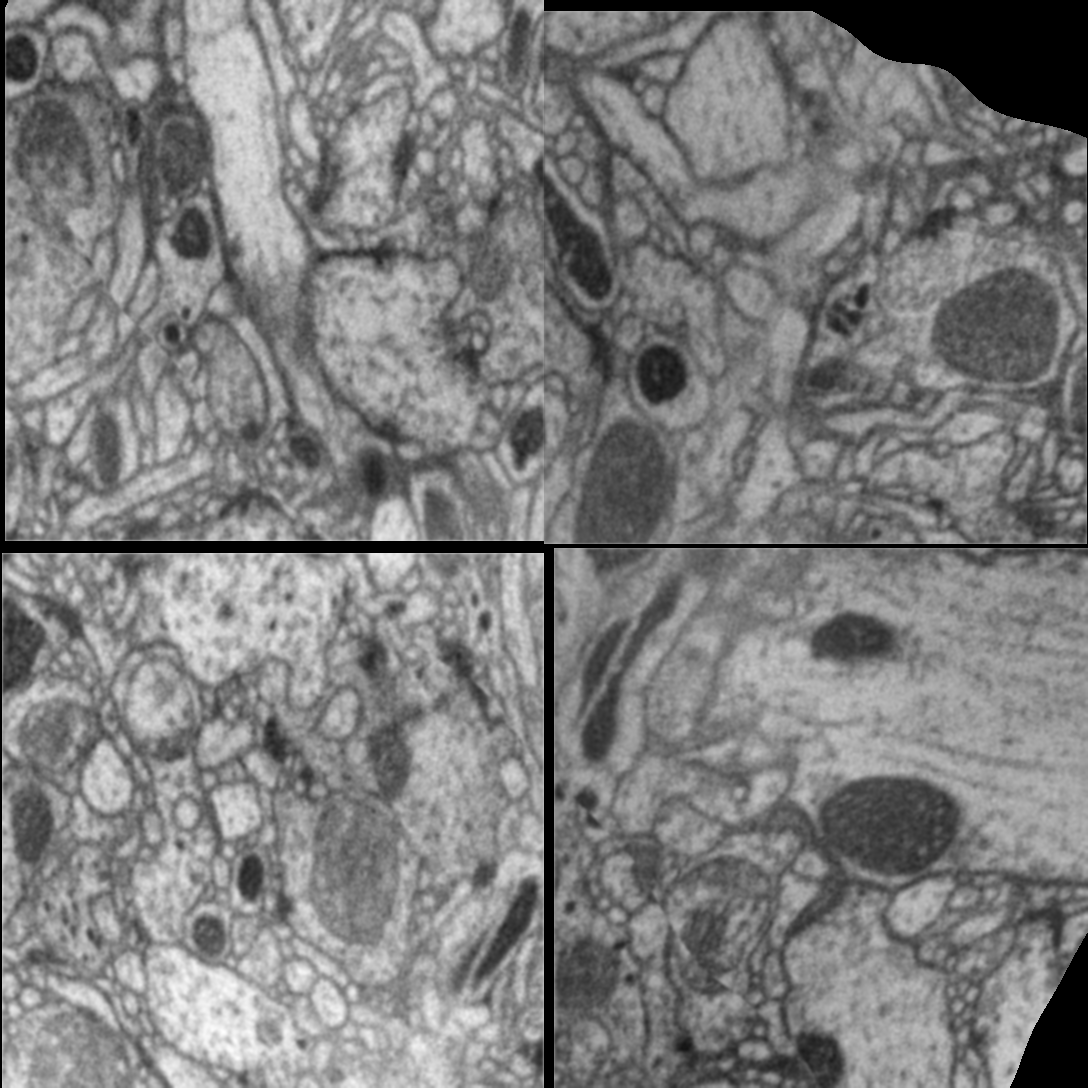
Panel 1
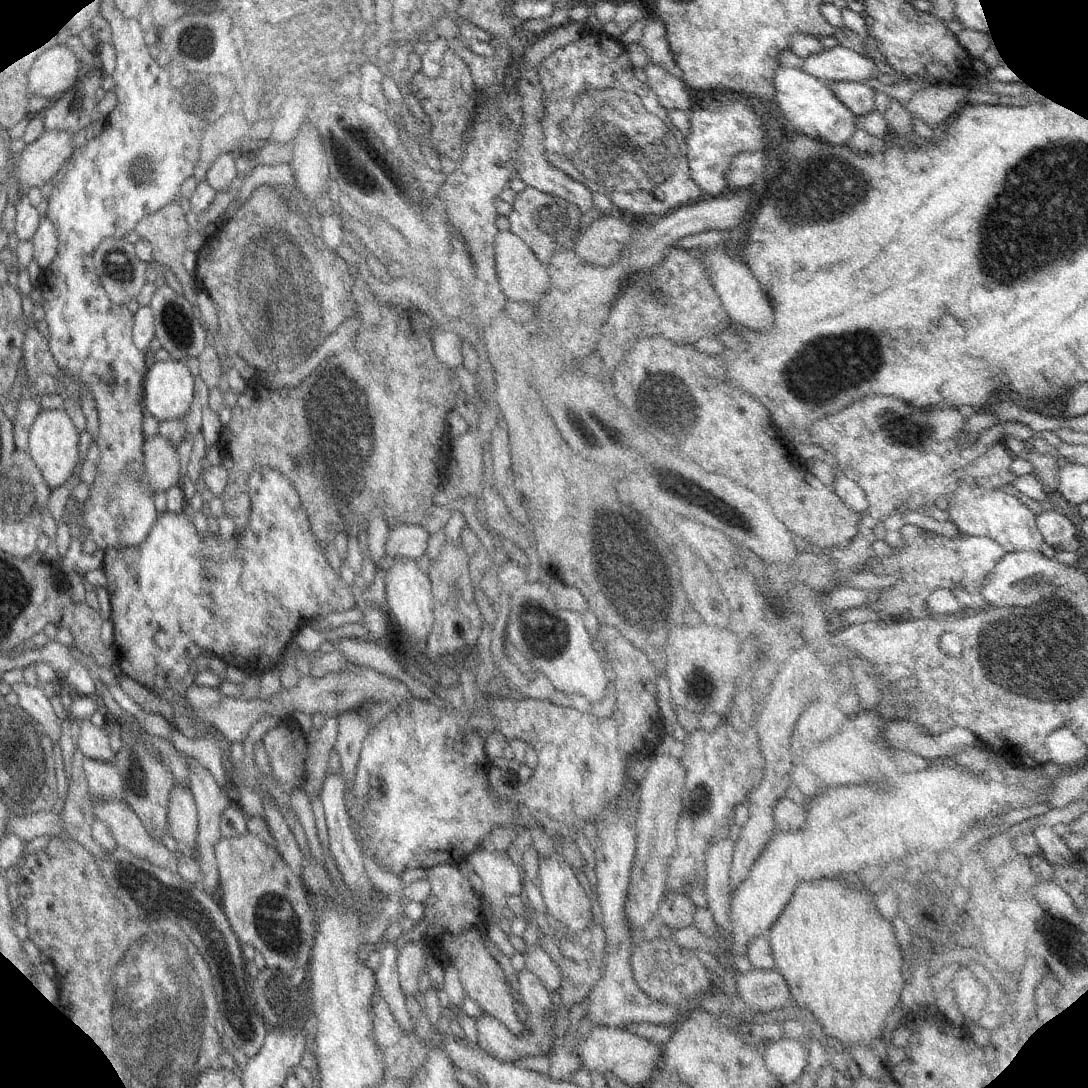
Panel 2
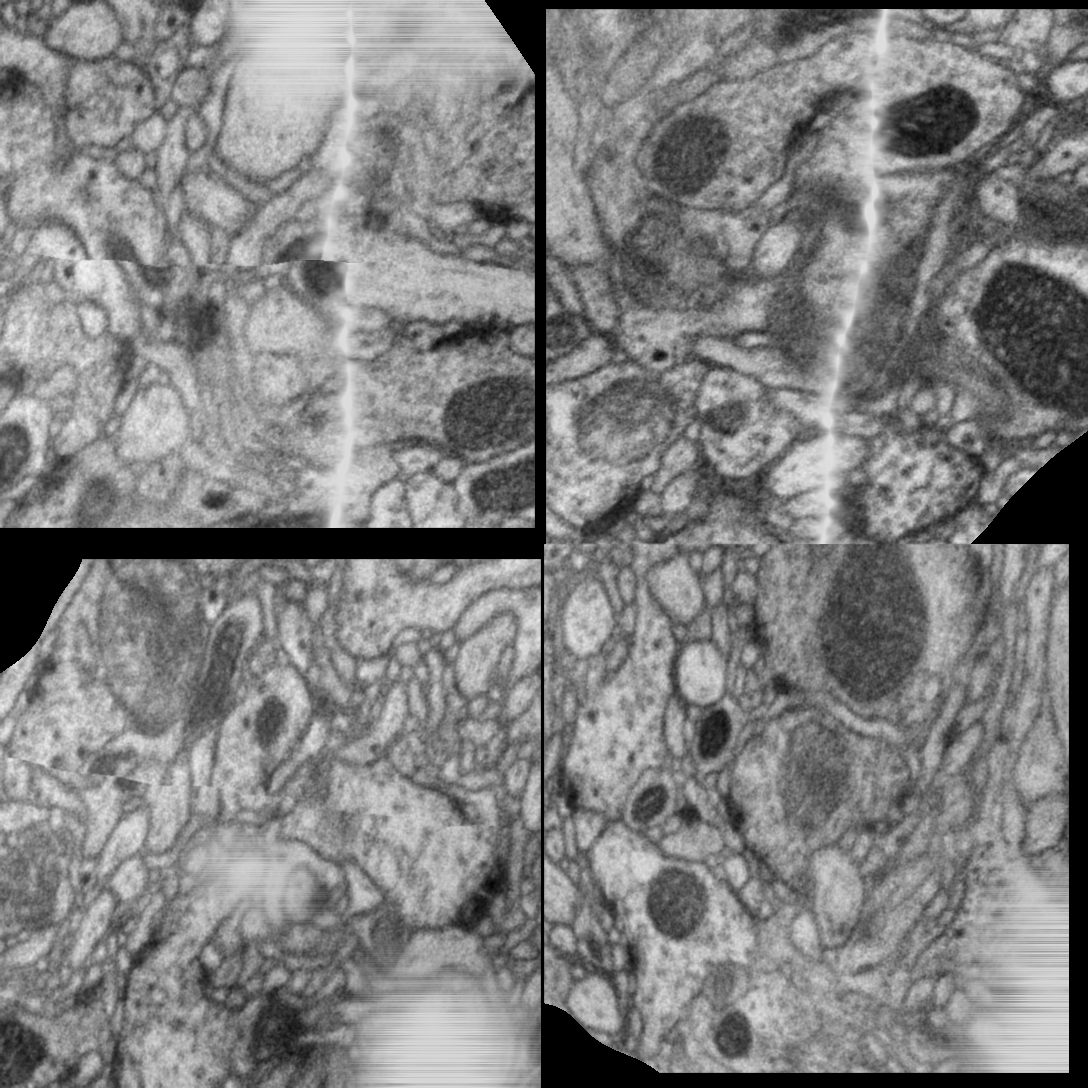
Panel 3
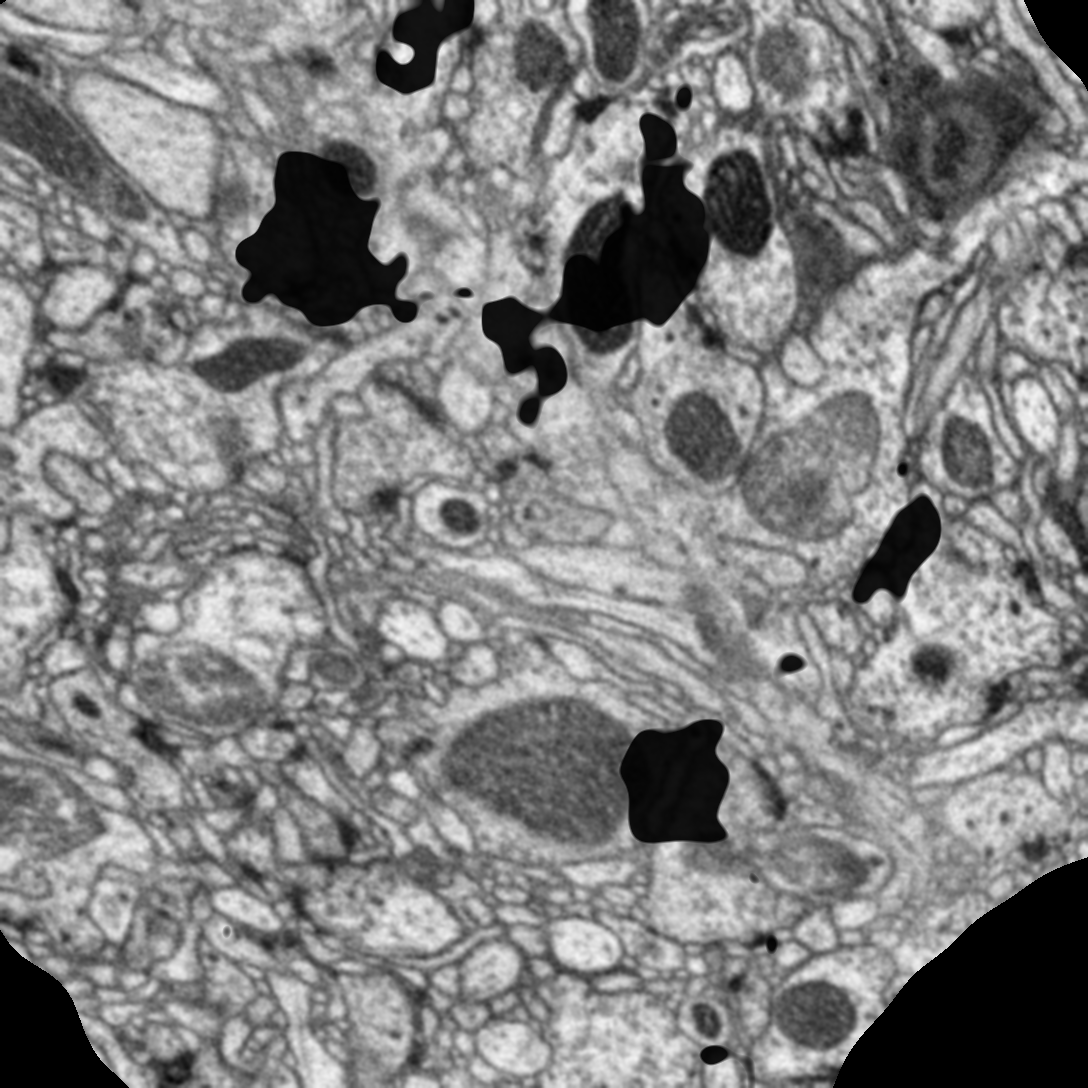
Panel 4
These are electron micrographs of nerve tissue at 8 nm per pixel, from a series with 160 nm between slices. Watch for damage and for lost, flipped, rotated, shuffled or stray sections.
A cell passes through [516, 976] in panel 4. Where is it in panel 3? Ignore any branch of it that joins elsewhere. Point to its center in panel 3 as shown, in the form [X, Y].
[673, 585]

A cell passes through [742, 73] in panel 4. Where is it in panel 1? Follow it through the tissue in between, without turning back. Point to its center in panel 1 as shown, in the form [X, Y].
[1071, 473]

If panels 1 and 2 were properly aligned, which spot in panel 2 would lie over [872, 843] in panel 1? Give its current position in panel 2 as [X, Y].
[787, 173]

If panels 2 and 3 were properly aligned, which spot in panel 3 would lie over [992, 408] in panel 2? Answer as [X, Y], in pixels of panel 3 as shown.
[1007, 148]

